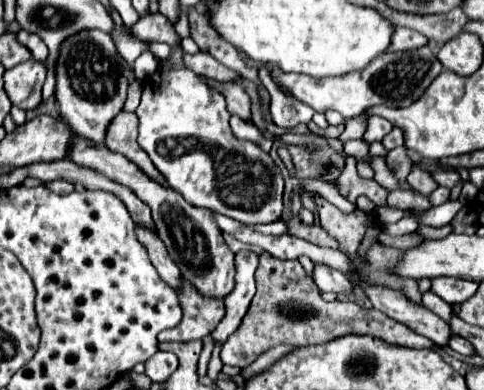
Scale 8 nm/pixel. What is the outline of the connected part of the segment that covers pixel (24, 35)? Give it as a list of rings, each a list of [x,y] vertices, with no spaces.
[[[19,31],[19,33],[17,33],[17,41],[31,51],[31,55],[33,55],[35,61],[45,61],[45,59],[47,59],[45,43],[43,43],[37,35],[31,35],[31,33],[27,33],[27,31]]]

